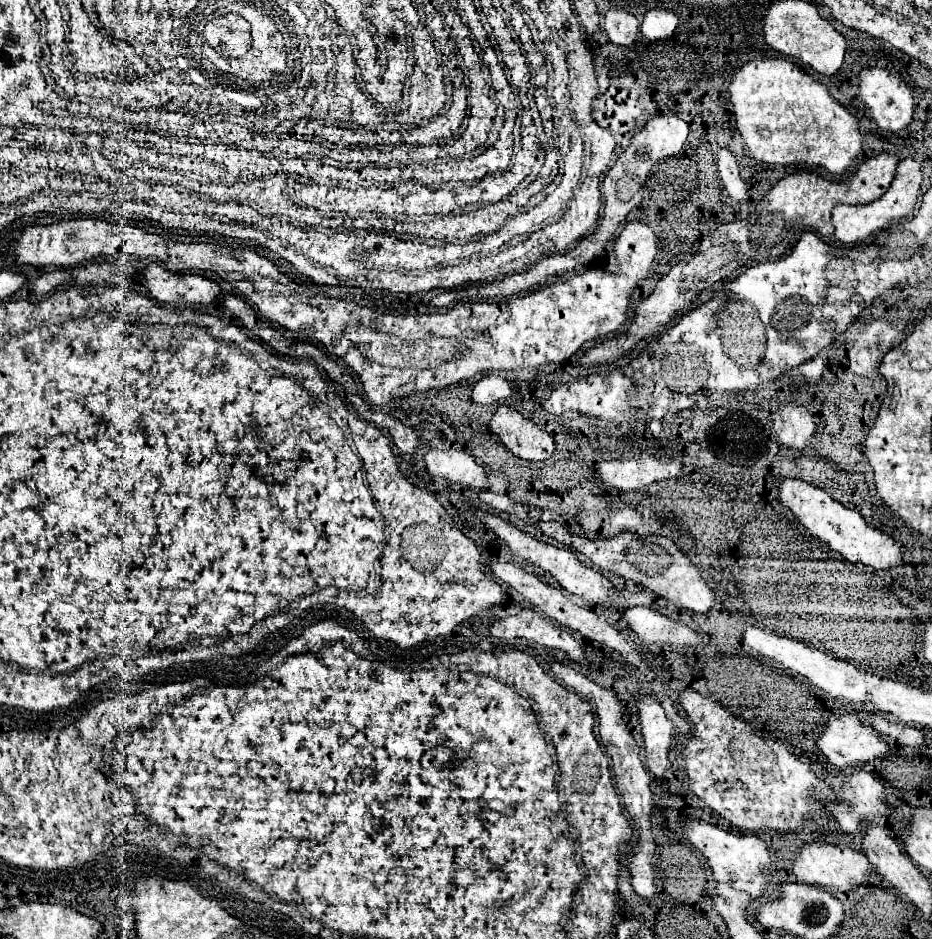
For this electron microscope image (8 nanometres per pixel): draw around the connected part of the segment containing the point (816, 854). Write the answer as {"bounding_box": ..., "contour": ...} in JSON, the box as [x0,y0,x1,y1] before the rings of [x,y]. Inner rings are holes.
{"bounding_box":[791,840,871,892],"contour":[[[813,840],[801,846],[797,858],[793,858],[791,870],[797,876],[797,880],[803,884],[829,888],[833,892],[849,892],[865,882],[865,878],[871,874],[871,864],[863,854],[855,852],[847,844],[825,844],[825,842]],[[813,874],[815,874],[815,880],[813,880]]]}

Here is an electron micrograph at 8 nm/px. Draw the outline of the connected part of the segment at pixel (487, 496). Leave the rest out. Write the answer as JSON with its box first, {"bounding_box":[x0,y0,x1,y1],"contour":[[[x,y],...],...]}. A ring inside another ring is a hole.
{"bounding_box":[479,491,519,516],"contour":[[[482,491],[479,493],[479,499],[487,506],[500,511],[509,510],[509,514],[515,514],[517,516],[517,508],[510,508],[513,504],[519,502],[513,502],[513,500],[506,496],[498,495],[490,491]]]}

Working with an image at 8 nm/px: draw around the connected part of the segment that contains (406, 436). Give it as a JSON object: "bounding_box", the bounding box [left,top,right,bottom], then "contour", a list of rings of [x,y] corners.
{"bounding_box":[393,424,419,454],"contour":[[[399,424],[399,430],[393,434],[395,438],[395,446],[403,452],[403,454],[415,454],[419,448],[419,436],[415,430],[411,430],[405,424]]]}

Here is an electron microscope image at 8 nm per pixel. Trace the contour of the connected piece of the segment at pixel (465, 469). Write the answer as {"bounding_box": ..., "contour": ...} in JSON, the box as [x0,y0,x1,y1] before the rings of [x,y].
{"bounding_box":[425,450,489,490],"contour":[[[431,450],[425,454],[425,468],[433,476],[447,478],[461,486],[471,486],[479,490],[489,488],[487,472],[473,456],[461,450]]]}

